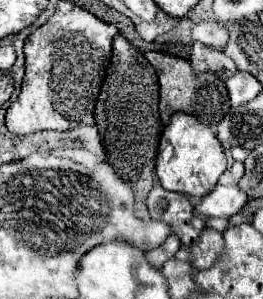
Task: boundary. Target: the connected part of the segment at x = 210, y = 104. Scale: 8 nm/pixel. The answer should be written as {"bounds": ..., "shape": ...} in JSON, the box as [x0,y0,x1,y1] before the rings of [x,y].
{"bounds":[144,52,230,126],"shape":[[[146,52],[144,56],[158,74],[162,124],[168,124],[168,120],[174,112],[186,112],[190,116],[196,116],[202,124],[208,124],[208,126],[216,126],[222,122],[222,118],[230,110],[230,100],[228,100],[226,84],[218,76],[212,76],[212,72],[194,74],[188,60],[176,58],[176,56],[164,54],[164,52]]]}

